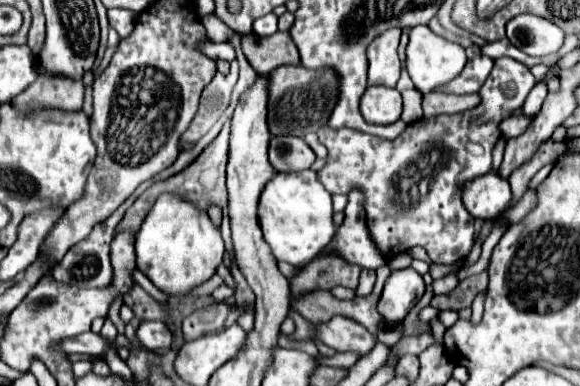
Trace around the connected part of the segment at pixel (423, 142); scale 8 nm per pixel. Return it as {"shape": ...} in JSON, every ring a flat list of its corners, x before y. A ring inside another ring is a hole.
{"shape":[[497,58,495,66,481,90,481,104,473,110,461,112,461,114,441,114,441,116,433,116,427,120,419,120,413,122,405,128,405,132,401,136,397,136,395,140,385,140,385,138,377,138,359,130,329,130,327,126,321,128,319,134,319,142,327,146,329,154,327,154,327,164,323,170,319,170,319,180,321,184,329,190,329,192,337,192,337,194,349,194,349,190,355,186,359,186,365,192,365,212,369,218,369,232,373,234,373,240,379,242,381,252,385,254,385,258,393,258,405,250,409,250,411,246,423,246,429,254,429,258,437,264,453,264,461,258,467,258,475,240,475,228,473,222,475,218,467,212,467,208,463,206,463,188,465,182,483,176,487,172,491,172,491,152,493,146,499,138,499,122,503,118,507,118,511,112,521,107,525,102,529,90,535,86,535,78,529,72,527,66,523,66,521,62,513,60,513,58],[431,150,439,152,439,168,437,172,431,176,429,180,429,190,425,196,419,196,417,200,411,200,407,206,405,204,397,204,397,186,395,186,395,176,403,170,409,168,411,164,415,164,423,154,429,154]]}

